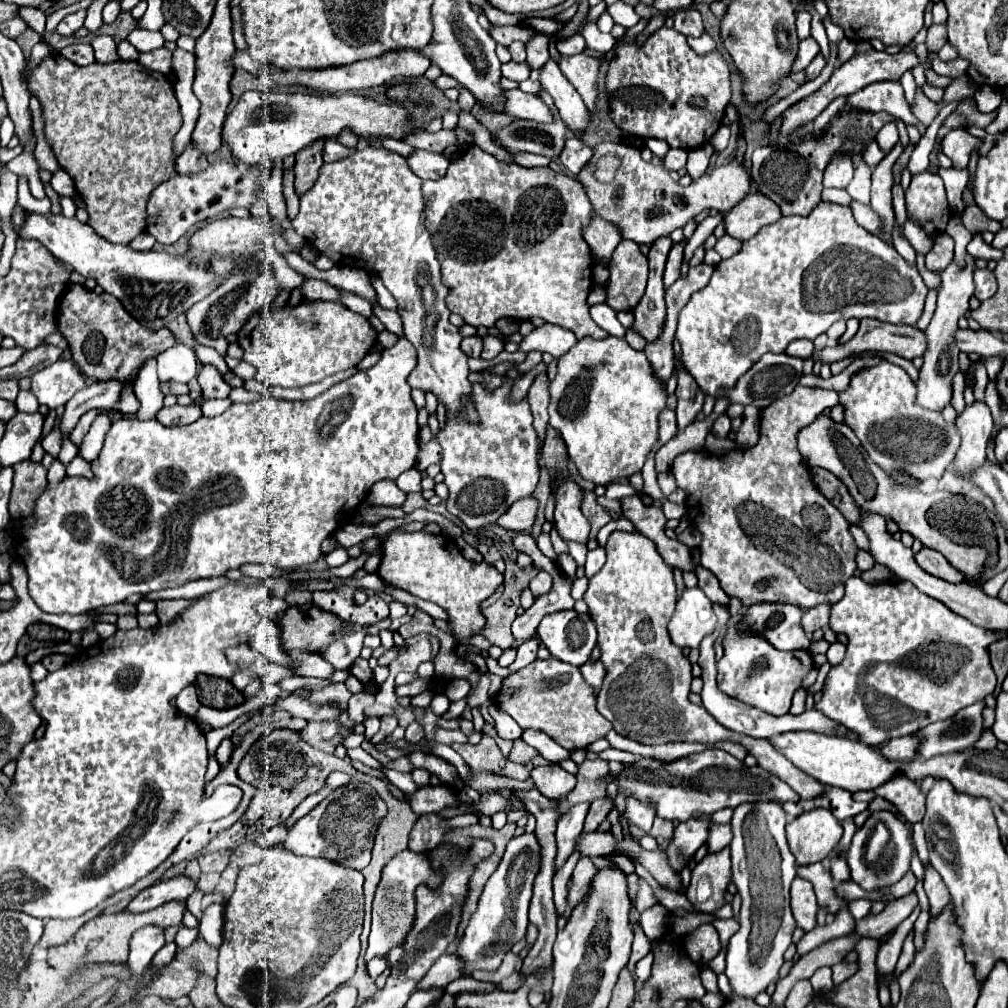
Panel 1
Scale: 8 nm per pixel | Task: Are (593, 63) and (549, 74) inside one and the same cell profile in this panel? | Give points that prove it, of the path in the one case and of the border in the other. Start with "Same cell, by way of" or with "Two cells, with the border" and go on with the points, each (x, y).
Two cells, with the border (558, 62), (561, 72), (577, 89), (589, 112)

